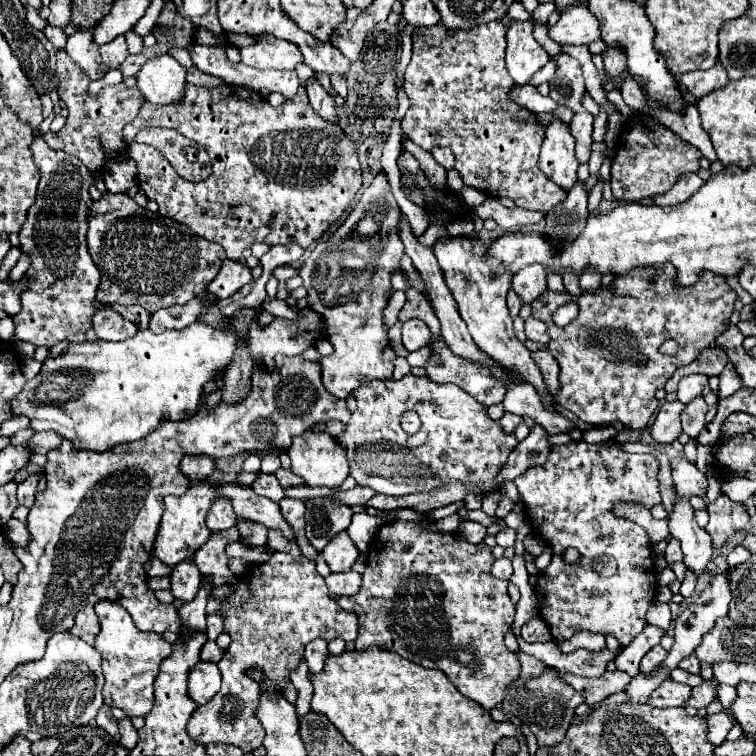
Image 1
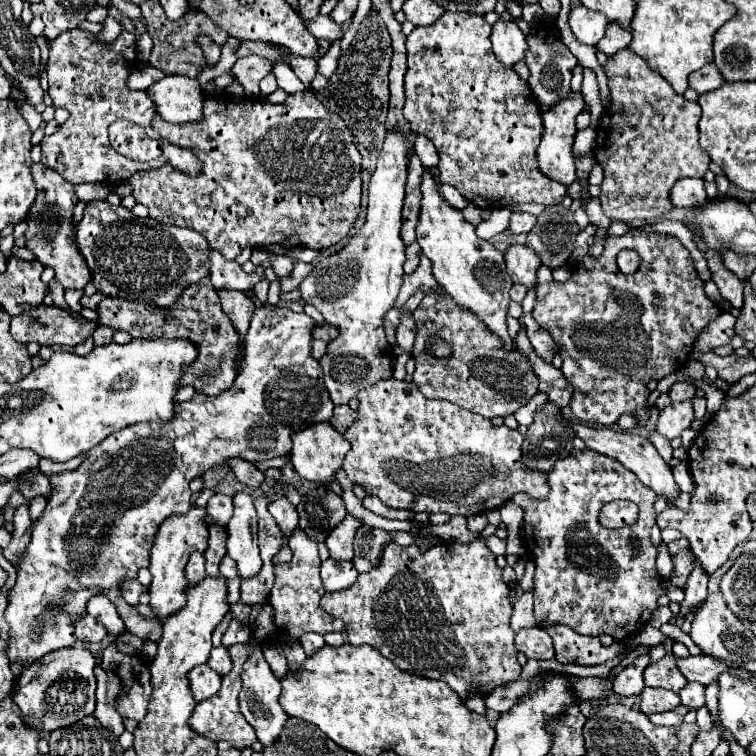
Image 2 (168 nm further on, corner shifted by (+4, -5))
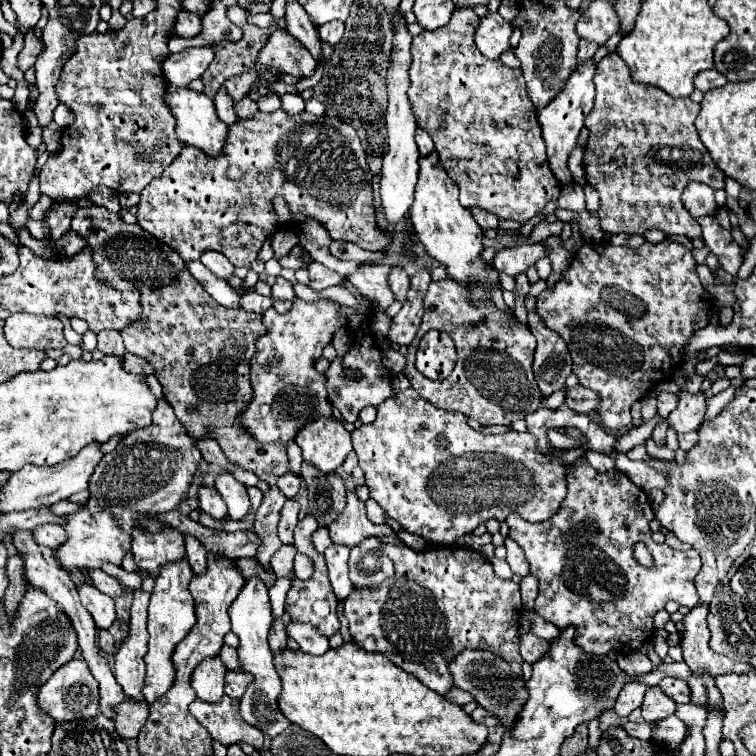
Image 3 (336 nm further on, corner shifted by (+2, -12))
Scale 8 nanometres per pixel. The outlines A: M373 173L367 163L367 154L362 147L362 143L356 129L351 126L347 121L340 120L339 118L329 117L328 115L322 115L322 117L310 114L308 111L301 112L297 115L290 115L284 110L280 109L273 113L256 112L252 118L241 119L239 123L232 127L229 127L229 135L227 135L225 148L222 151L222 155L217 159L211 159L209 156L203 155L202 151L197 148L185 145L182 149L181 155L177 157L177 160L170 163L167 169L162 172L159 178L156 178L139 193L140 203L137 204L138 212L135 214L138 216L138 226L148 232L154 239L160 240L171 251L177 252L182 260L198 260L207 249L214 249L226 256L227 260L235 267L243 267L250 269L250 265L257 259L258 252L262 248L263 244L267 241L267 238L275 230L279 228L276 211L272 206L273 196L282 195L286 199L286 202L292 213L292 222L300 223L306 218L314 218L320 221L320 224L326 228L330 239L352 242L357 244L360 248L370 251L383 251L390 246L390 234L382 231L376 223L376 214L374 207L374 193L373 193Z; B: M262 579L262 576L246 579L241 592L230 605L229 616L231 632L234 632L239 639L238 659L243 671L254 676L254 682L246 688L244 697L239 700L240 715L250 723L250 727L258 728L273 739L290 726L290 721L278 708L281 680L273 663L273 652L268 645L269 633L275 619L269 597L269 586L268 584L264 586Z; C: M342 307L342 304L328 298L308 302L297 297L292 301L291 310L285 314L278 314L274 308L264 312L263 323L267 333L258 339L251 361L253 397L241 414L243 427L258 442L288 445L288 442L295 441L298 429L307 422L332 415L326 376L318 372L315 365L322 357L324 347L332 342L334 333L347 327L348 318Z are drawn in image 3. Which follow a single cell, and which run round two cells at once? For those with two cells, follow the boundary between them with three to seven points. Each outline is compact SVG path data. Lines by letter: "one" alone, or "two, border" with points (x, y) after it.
A: one
B: one
C: one

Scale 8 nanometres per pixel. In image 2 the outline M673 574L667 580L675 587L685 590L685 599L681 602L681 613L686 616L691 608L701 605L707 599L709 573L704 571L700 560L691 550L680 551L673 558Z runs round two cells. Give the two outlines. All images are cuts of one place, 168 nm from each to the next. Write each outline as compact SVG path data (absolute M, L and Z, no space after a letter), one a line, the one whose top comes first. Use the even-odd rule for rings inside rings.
M691 550L680 551L674 556L673 563L673 574L667 581L679 589L685 590L689 572L693 568L693 552Z
M693 556L693 568L687 578L685 599L681 602L681 613L683 616L686 616L691 608L701 605L707 599L709 575L709 573L704 571L700 560Z

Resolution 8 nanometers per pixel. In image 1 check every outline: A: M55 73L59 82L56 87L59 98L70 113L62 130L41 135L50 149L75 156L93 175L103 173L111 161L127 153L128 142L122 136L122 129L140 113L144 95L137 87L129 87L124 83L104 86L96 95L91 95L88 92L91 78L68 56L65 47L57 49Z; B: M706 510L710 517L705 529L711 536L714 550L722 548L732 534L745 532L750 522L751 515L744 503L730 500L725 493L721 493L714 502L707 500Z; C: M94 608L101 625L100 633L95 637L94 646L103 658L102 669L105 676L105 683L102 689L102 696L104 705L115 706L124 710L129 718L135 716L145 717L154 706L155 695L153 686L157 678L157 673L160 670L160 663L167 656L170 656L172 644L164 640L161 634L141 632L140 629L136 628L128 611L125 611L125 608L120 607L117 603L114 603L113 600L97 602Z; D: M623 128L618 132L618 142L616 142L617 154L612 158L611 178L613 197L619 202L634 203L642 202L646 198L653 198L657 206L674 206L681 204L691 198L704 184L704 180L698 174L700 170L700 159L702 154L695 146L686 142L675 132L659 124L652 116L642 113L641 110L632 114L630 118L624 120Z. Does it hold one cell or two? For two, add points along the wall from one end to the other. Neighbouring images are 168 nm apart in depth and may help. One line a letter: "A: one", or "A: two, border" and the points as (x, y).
A: one
B: one
C: one
D: two, border (697, 173), (687, 172), (681, 175), (663, 193), (652, 197)

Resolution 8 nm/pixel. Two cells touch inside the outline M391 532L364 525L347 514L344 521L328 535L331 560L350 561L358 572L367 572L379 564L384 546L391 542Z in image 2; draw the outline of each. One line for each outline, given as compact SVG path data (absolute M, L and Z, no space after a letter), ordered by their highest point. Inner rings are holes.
M347 514L344 521L340 522L336 528L328 535L325 545L328 546L331 560L334 561L352 561L353 540L355 531L362 526L362 522L356 517Z
M360 526L353 540L351 563L358 572L367 572L379 564L384 546L391 542L391 532L371 526Z

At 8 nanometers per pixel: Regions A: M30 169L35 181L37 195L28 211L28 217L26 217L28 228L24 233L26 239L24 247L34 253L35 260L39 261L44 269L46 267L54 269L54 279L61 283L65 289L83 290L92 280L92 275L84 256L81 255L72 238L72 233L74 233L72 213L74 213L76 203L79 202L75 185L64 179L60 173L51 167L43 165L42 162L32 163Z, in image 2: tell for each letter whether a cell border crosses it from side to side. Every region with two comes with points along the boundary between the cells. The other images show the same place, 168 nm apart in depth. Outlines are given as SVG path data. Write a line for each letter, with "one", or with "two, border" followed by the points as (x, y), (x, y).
A: one

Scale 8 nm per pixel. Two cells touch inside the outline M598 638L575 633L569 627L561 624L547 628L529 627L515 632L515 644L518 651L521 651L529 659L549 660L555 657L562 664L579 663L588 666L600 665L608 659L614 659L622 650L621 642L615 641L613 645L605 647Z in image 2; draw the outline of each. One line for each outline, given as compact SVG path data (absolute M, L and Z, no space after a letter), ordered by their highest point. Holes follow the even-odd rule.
M557 624L545 628L552 638L555 659L562 664L579 663L580 665L600 665L608 659L614 659L622 650L622 643L604 646L599 637L575 633L567 626Z
M529 627L515 632L515 644L529 659L554 659L555 649L553 641L545 628Z

